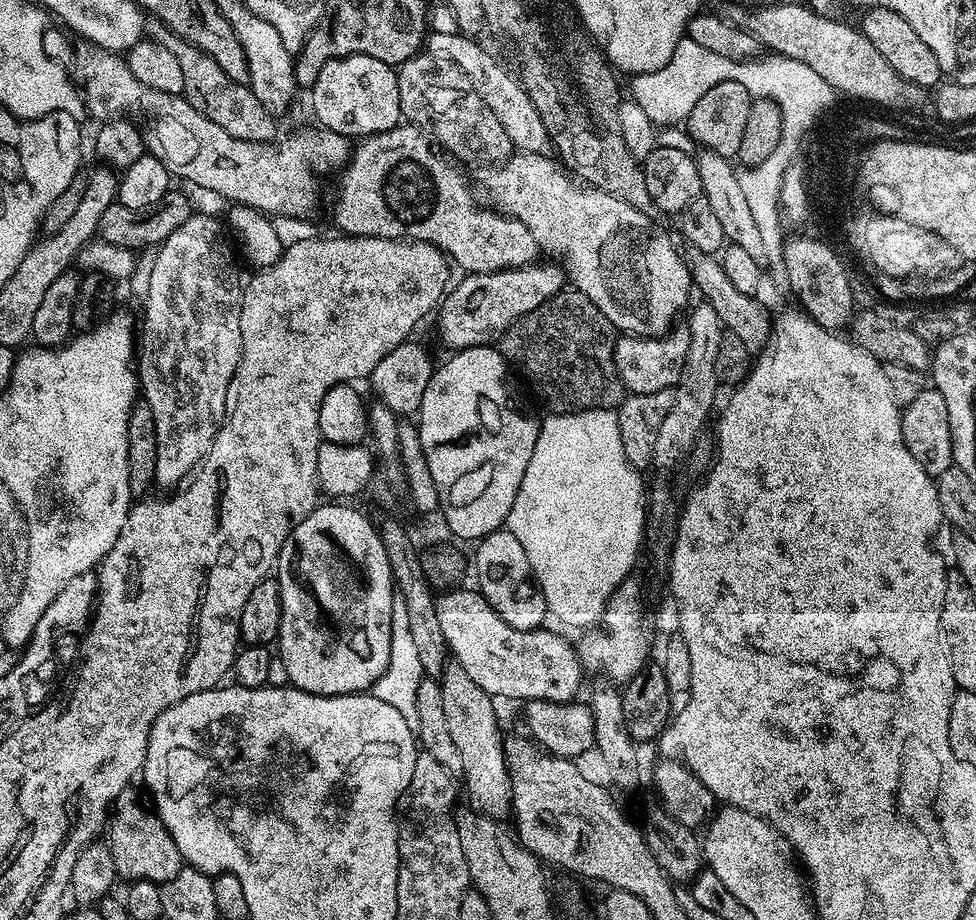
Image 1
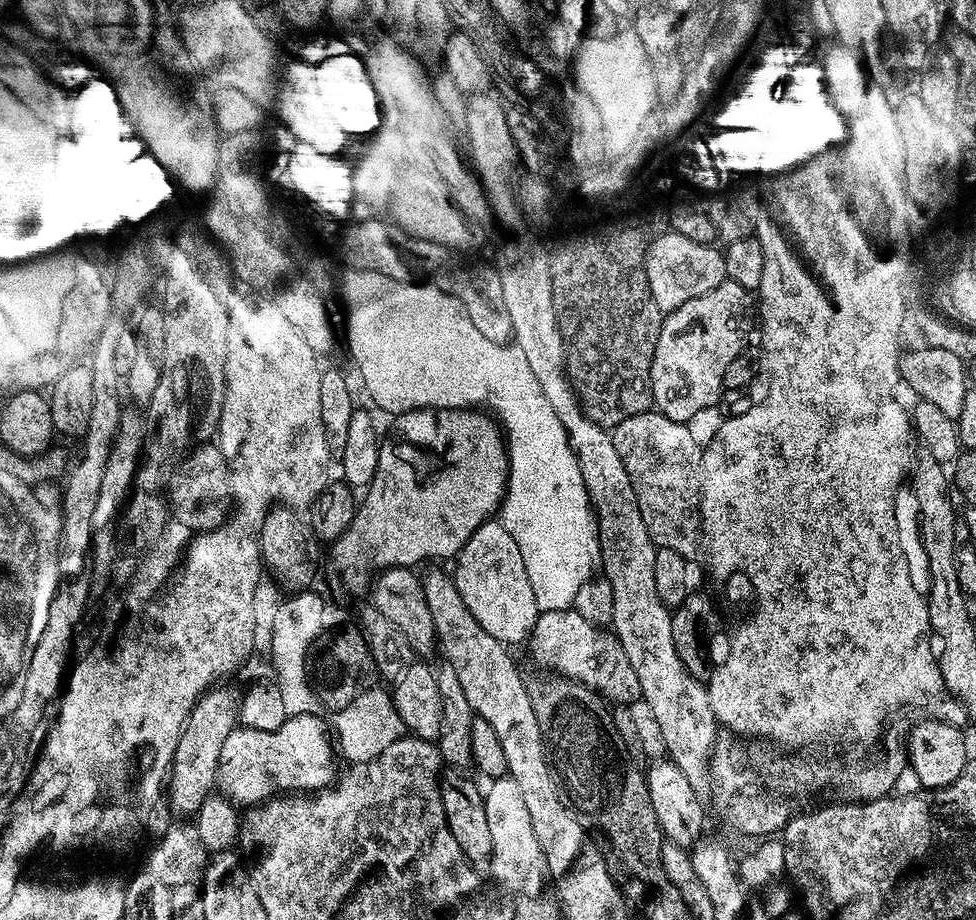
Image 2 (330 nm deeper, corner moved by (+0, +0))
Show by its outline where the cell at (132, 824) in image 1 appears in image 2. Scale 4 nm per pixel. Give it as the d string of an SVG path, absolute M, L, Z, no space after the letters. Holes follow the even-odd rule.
M224 686L209 688L192 709L172 760L170 803L173 813L180 818L195 817L204 799L213 791L218 762L222 758L222 746L226 746L226 738L230 738L230 734L238 727L241 693L236 693L232 688L220 687Z

